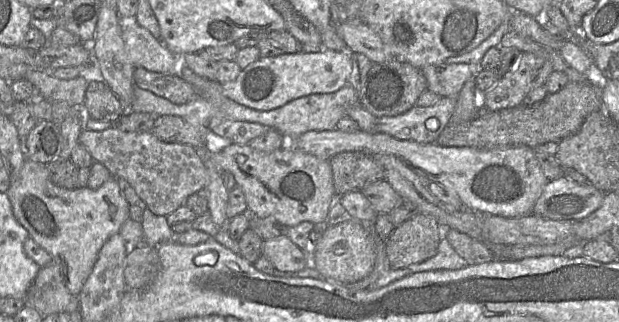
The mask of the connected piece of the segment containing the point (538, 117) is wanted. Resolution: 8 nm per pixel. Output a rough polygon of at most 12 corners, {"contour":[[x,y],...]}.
{"contour":[[570,81],[541,102],[448,123],[436,143],[534,149],[603,110],[601,89]]}

